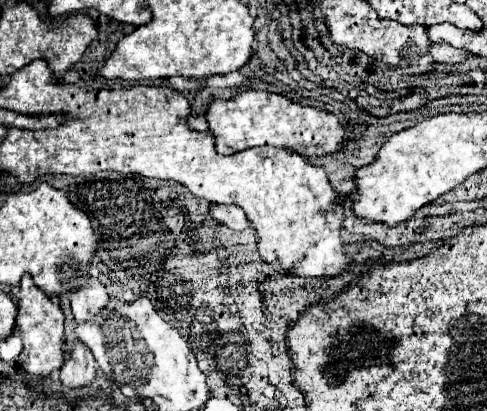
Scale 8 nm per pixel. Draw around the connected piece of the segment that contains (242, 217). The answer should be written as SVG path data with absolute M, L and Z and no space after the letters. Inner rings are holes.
M212 204L210 206L210 214L218 224L224 224L232 230L244 230L248 228L248 220L242 208L238 206L224 206L224 204Z

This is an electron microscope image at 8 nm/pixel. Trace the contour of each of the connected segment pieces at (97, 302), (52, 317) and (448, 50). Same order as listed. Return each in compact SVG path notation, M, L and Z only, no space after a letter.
M84 278L86 286L78 292L70 294L70 304L72 304L72 314L74 320L80 322L92 322L94 316L106 308L108 304L108 292L100 284L98 278Z
M24 276L20 282L20 308L16 318L16 330L24 340L24 350L20 354L20 366L28 374L48 376L54 370L60 370L64 364L64 314L58 304L54 304L30 276Z
M432 44L430 52L432 58L436 58L436 62L444 62L444 64L462 64L468 58L466 50L458 50L450 44Z

